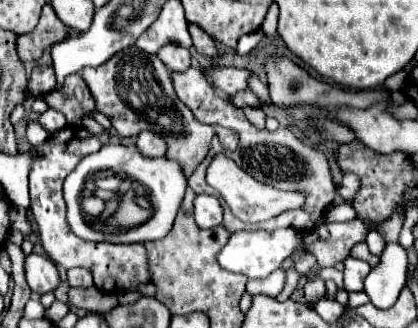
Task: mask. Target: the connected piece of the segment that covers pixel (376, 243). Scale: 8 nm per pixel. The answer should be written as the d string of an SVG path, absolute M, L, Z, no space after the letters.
M370 232L370 234L368 234L366 244L368 244L370 252L376 254L376 256L380 256L382 250L384 250L384 238L380 238L380 234L376 234L376 232Z

